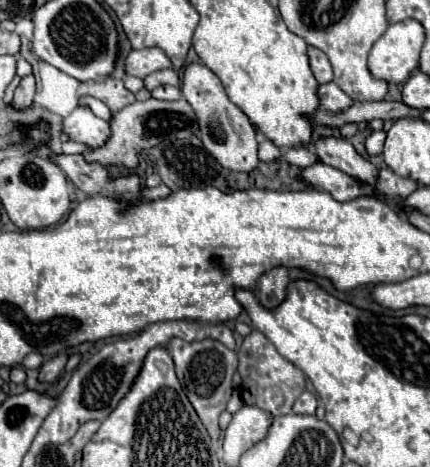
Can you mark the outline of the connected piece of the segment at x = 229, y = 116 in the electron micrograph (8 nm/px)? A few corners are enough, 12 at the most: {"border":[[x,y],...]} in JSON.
{"border":[[203,63],[183,71],[205,149],[229,171],[259,163],[257,131]]}

